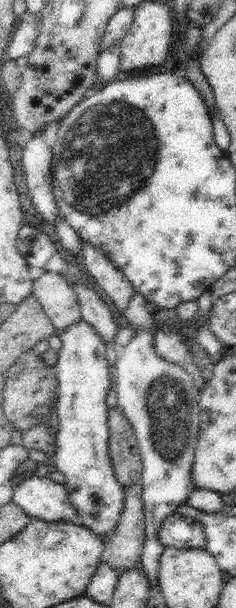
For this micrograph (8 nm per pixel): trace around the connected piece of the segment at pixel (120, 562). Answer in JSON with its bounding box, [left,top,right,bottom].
[105,495,147,576]

